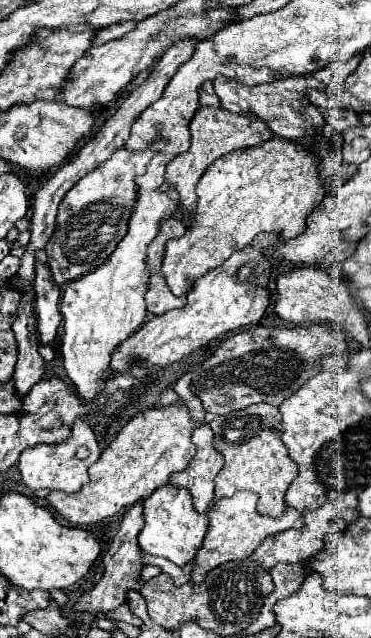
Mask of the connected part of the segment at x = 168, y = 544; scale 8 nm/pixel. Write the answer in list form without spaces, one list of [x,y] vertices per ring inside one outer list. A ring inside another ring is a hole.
[[[162,486],[144,500],[144,520],[146,520],[146,526],[138,536],[140,548],[146,554],[170,560],[180,568],[194,560],[210,524],[208,514],[198,514],[194,510],[190,502],[190,494],[186,490],[172,488],[172,486]]]

